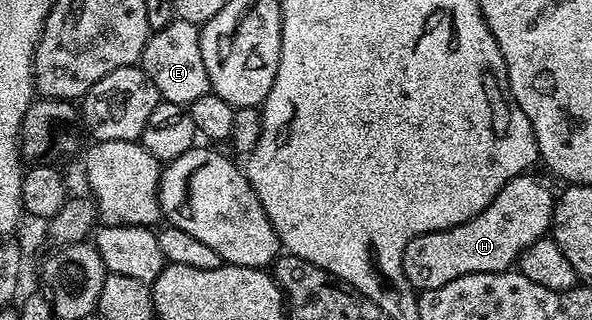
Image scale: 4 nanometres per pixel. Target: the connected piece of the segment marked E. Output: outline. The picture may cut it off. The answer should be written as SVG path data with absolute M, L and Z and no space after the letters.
M174 18L163 30L153 32L143 46L139 66L151 78L155 90L167 104L188 106L195 98L210 95L207 66L203 66L203 50L199 50L200 27L191 22Z

